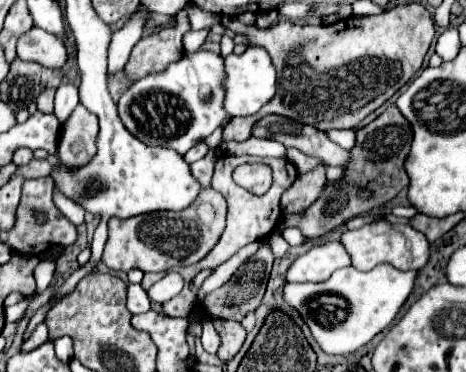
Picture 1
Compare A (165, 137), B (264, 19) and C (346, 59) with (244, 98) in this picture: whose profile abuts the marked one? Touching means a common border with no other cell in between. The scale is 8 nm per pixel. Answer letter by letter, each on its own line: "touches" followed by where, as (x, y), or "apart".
A: touches (225, 89)
B: apart
C: touches (275, 80)

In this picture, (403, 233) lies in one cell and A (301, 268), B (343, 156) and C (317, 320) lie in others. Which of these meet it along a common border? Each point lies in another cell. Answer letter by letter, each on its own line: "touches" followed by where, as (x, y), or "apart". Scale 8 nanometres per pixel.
A: touches (345, 249)
B: apart
C: touches (386, 263)

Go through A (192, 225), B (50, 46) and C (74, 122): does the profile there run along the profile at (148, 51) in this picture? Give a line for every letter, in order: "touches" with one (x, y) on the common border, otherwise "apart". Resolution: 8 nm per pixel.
A: apart
B: apart
C: apart

